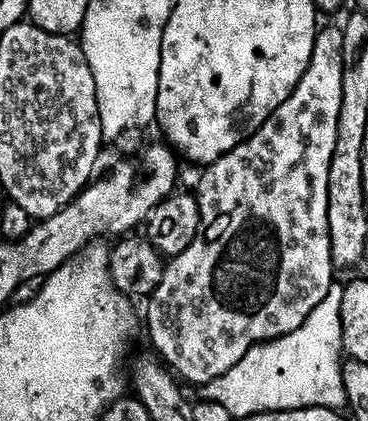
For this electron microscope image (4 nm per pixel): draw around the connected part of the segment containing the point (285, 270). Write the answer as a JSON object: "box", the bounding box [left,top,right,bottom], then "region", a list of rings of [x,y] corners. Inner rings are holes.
{"box":[147,26,344,386],"region":[[[336,26],[336,28],[324,28],[321,27],[316,34],[316,41],[314,42],[314,54],[310,58],[310,66],[306,70],[306,74],[298,82],[298,86],[293,90],[292,96],[286,98],[286,102],[282,102],[282,106],[278,110],[274,110],[274,114],[270,117],[264,125],[259,128],[253,136],[249,136],[244,143],[237,146],[234,151],[228,153],[227,156],[221,158],[221,160],[214,161],[213,164],[207,165],[203,169],[204,177],[200,180],[200,192],[198,191],[198,199],[200,201],[200,229],[198,234],[194,238],[194,242],[190,242],[190,246],[180,256],[175,257],[165,267],[164,277],[162,282],[158,286],[158,290],[153,292],[150,299],[147,301],[148,304],[148,336],[152,339],[152,344],[157,348],[159,359],[163,361],[165,365],[181,381],[189,380],[192,384],[197,386],[203,386],[214,382],[222,374],[226,374],[226,370],[230,370],[236,365],[251,349],[255,344],[262,344],[266,340],[277,340],[282,338],[286,334],[290,334],[294,330],[298,330],[298,326],[302,326],[307,320],[308,315],[317,308],[318,305],[328,297],[328,291],[334,286],[334,280],[332,280],[332,272],[334,273],[334,265],[332,263],[332,250],[328,247],[328,179],[330,178],[330,166],[332,165],[332,159],[334,158],[334,146],[338,142],[338,118],[342,114],[342,74],[344,73],[344,30],[343,27]]]}

